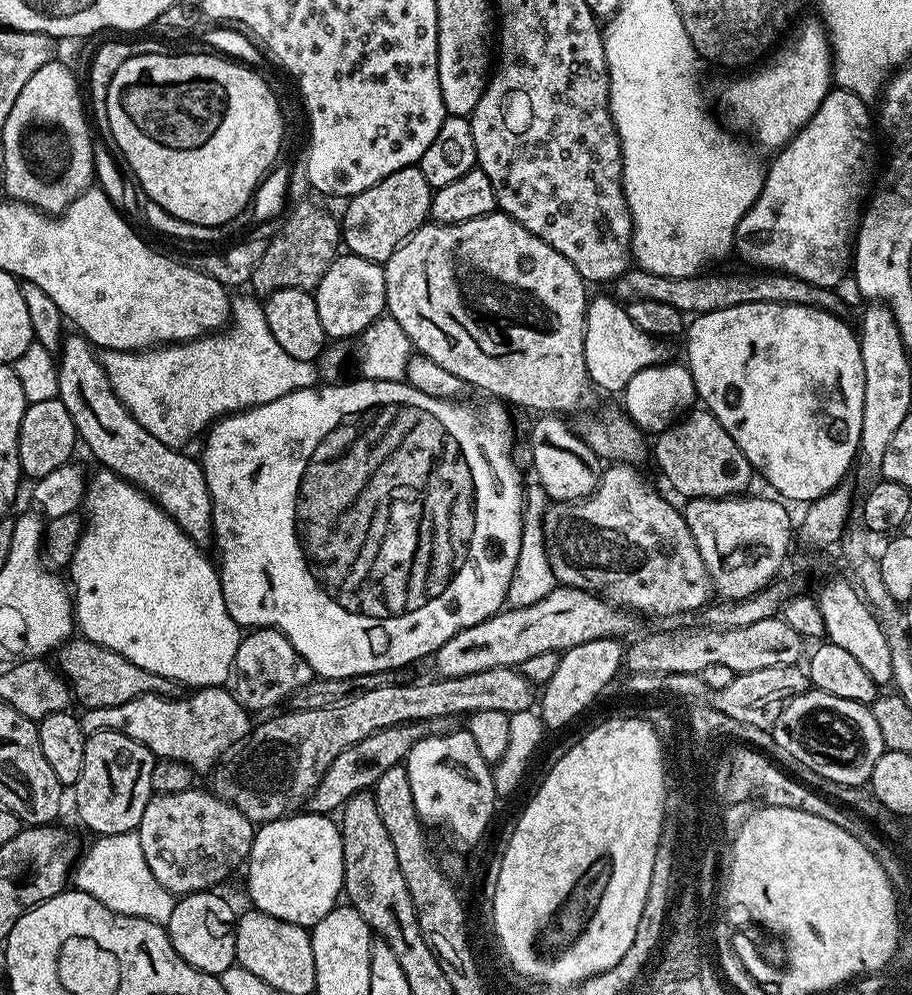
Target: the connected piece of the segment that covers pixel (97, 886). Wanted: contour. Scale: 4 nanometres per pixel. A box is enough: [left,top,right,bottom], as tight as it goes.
[75,831,177,925]

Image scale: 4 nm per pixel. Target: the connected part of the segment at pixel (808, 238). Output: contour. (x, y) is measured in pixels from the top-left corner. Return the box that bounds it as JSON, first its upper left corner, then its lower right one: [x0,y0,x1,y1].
[734,86,874,289]

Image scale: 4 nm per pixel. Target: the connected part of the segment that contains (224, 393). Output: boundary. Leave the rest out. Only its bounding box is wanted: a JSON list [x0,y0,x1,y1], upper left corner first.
[99,295,317,449]

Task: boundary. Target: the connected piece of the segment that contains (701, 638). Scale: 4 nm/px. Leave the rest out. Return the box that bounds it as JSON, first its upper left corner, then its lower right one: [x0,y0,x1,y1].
[626,618,806,674]

